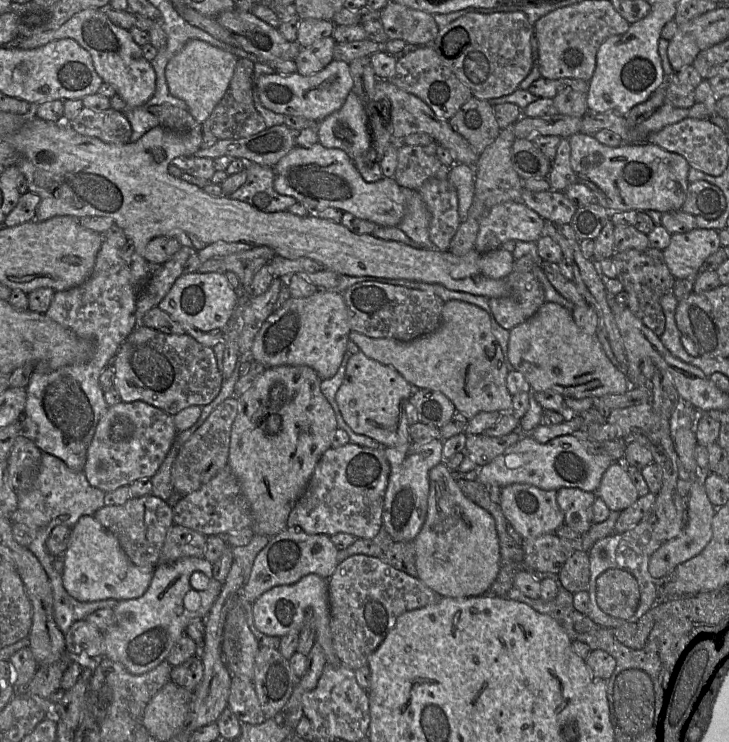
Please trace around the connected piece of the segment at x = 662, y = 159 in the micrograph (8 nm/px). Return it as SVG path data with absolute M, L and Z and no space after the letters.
M583 133L570 136L568 141L570 163L578 183L587 186L595 194L597 204L609 212L681 210L690 183L690 165L683 156L645 142L610 147Z

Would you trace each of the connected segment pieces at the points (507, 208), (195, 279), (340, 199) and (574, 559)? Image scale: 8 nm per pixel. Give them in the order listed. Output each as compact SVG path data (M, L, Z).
M522 202L495 205L481 220L475 249L483 254L510 240L536 243L544 224L545 220Z
M222 272L183 273L174 282L170 291L159 303L159 308L168 313L200 344L213 347L223 340L223 328L230 320L238 302L238 292L229 284Z
M319 142L311 148L295 147L274 166L274 170L275 190L303 202L313 212L337 208L379 227L398 226L405 215L405 198L396 180L384 177L376 182L367 182L353 159L341 149L325 148Z
M576 550L565 562L558 577L563 587L573 594L587 591L590 581L588 551Z

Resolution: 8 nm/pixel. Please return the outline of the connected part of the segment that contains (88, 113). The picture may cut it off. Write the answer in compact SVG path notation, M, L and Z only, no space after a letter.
M83 107L75 118L69 121L78 133L96 137L106 143L130 142L132 128L123 111Z

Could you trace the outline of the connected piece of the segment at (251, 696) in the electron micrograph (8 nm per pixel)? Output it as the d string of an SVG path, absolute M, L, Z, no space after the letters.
M247 677L231 678L228 707L240 723L258 725L266 720L252 680Z

